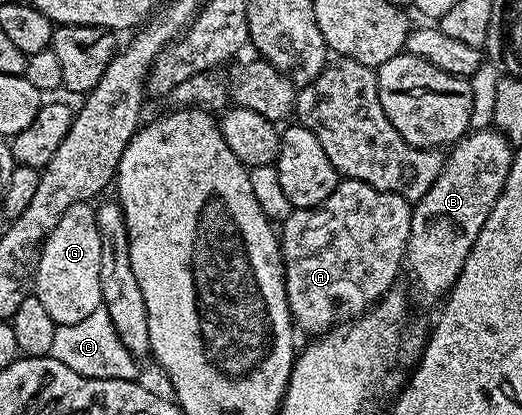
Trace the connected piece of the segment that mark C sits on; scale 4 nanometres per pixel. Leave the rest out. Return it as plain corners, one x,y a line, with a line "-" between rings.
101,305
85,320
77,320
77,324
56,326
53,336
53,348
50,357
61,360
65,368
73,368
83,378
97,380
135,380
140,377
136,355
121,344
117,330
113,328
113,320
109,320
109,312

